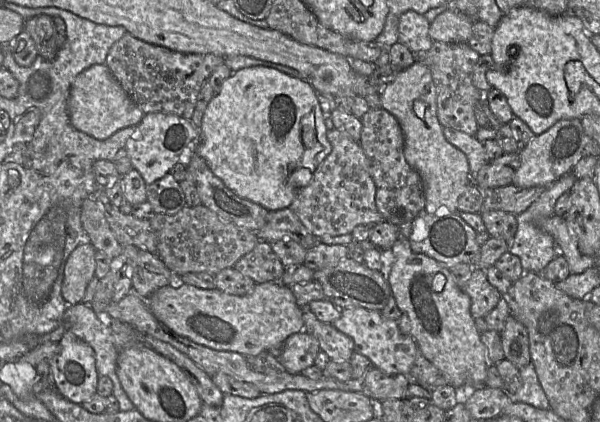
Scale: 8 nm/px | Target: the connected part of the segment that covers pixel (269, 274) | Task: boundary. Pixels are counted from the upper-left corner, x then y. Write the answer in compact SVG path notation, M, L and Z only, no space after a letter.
M259 241L246 255L233 266L241 274L254 282L280 282L285 267L267 241Z

